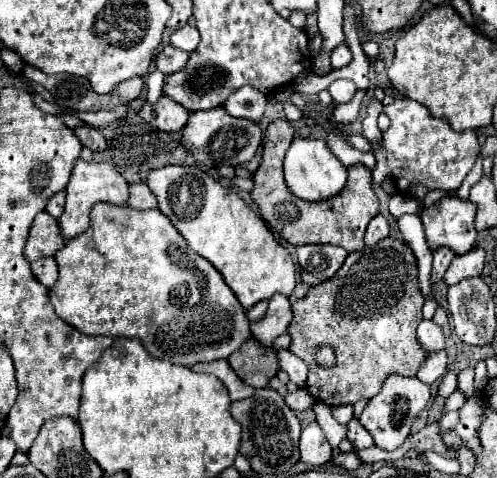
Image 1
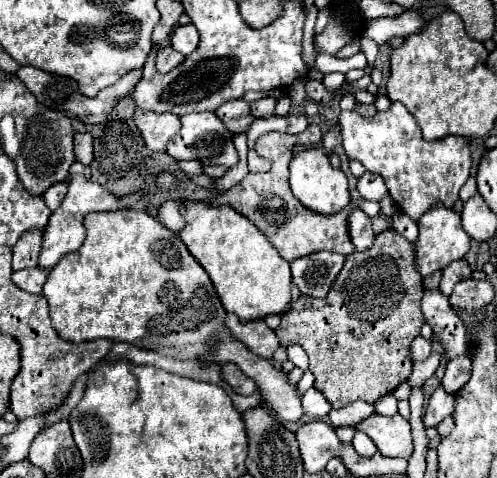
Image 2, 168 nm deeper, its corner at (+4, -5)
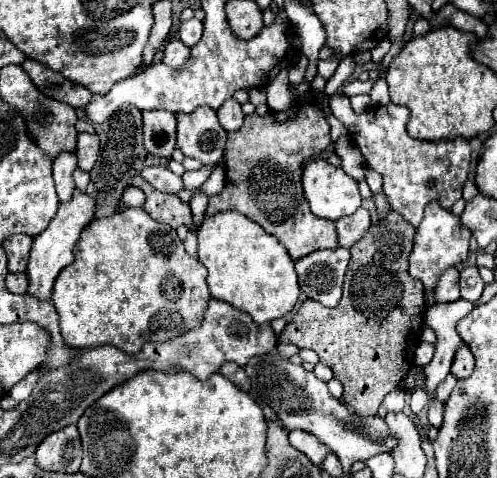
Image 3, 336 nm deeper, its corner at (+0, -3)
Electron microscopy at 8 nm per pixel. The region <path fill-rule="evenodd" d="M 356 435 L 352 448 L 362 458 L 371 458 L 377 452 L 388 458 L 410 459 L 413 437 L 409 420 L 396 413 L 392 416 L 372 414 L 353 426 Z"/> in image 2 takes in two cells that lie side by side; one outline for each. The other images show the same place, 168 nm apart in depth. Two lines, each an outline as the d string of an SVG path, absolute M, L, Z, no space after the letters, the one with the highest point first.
M399 413L392 416L372 414L355 423L353 428L368 435L384 457L410 459L413 452L411 426Z
M356 432L354 439L352 439L352 448L356 450L357 455L362 458L371 458L374 454L377 454L377 447L372 442L372 439L362 432Z

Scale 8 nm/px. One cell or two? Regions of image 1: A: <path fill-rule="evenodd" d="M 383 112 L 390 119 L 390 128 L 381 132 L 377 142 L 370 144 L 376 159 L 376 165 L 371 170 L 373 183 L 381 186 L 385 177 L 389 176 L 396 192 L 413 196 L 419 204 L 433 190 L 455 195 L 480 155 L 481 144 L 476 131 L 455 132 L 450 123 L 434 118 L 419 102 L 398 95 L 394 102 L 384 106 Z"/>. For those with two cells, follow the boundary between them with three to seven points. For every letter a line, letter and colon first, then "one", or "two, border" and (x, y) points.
A: one

